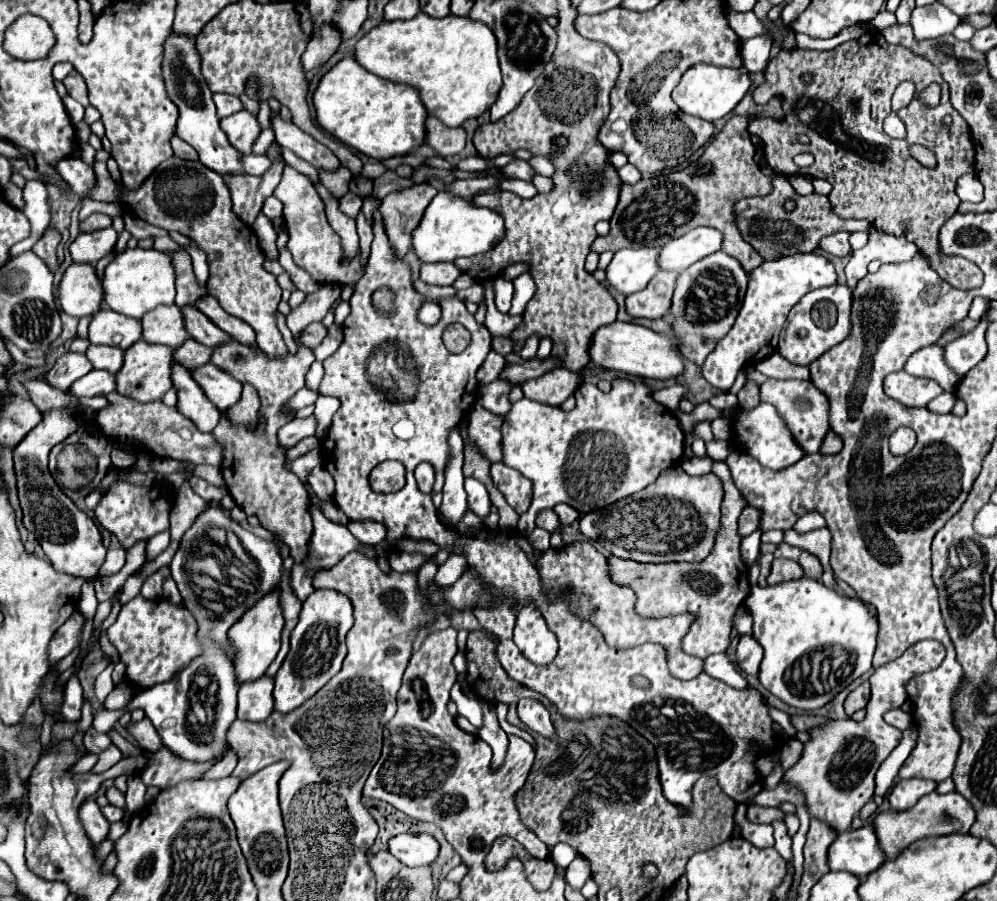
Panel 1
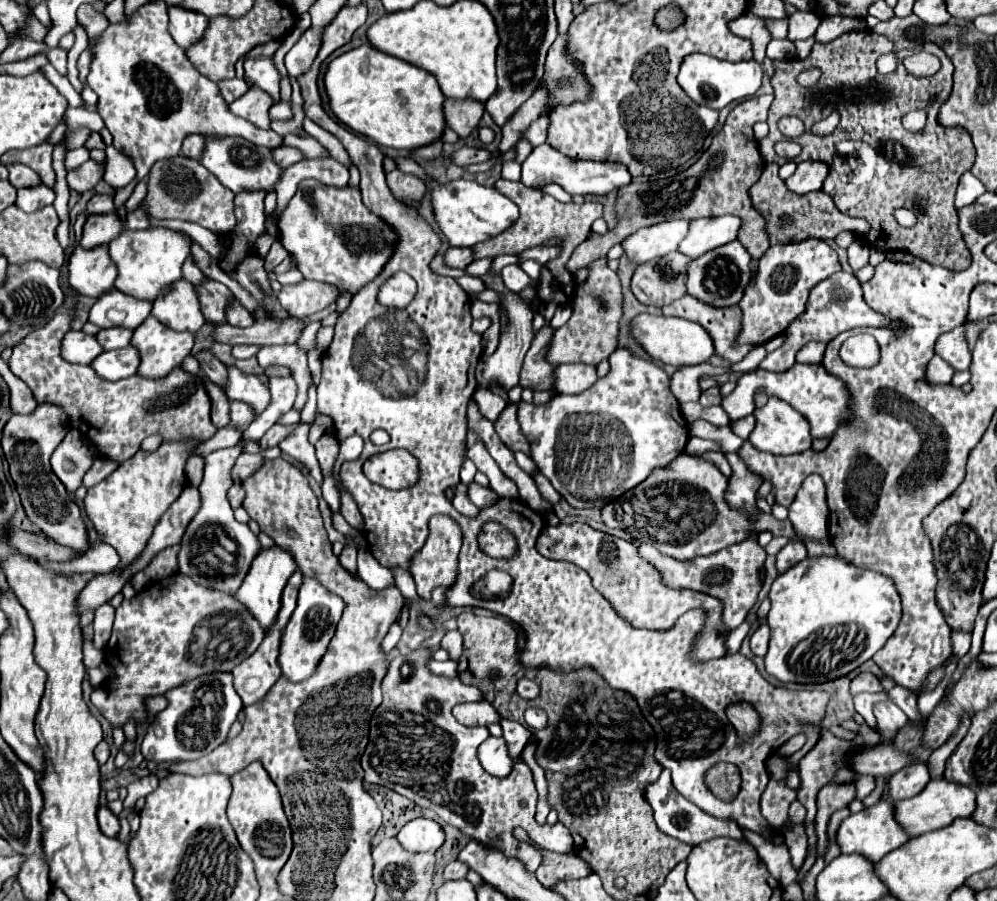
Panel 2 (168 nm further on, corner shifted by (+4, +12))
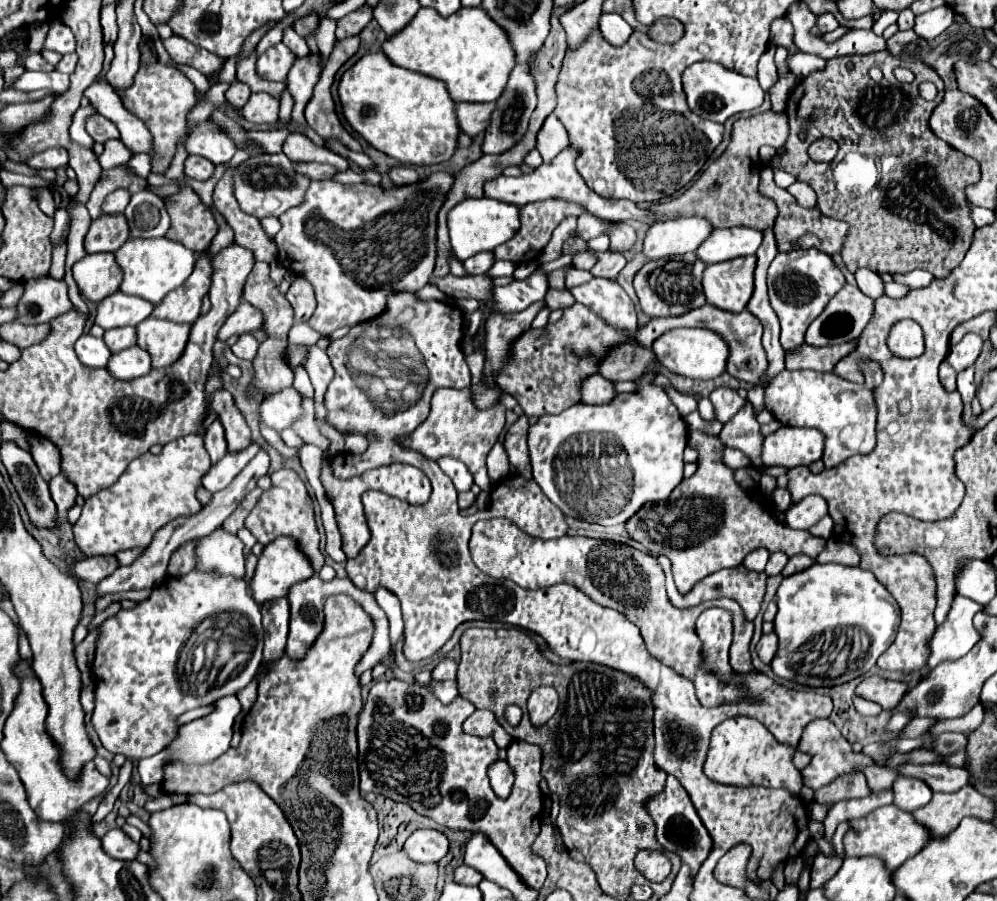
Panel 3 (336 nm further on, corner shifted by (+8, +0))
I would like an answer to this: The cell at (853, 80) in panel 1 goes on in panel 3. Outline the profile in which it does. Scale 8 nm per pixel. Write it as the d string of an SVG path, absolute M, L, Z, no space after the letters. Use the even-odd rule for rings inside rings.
M888 51L828 59L824 69L814 71L812 75L802 79L790 95L786 105L790 129L786 151L782 155L774 155L768 165L788 171L798 181L808 183L818 195L818 209L824 215L836 217L838 221L846 221L850 225L840 251L850 273L860 267L866 267L874 273L906 273L912 269L926 269L934 277L948 277L952 269L956 269L964 259L972 243L972 231L976 229L968 215L964 187L980 179L980 167L976 159L956 151L954 147L932 135L928 119L942 97L944 81L928 63L906 63L892 57ZM848 63L852 63L852 69L848 69ZM870 67L882 69L884 79L880 83L874 83L870 79ZM894 67L908 67L916 73L916 79L910 85L900 81L896 85L896 77L892 73ZM922 81L932 81L938 87L938 95L934 101L924 101L918 95L918 85ZM808 117L812 117L814 121L806 123ZM802 131L806 133L804 141L800 139ZM820 137L832 137L834 141L838 141L838 155L830 163L816 163L808 157L810 143Z

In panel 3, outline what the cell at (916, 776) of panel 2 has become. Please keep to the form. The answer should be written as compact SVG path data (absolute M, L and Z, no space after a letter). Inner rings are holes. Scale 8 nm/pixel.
M898 777L892 785L892 793L894 805L908 813L924 807L932 799L932 789L924 781L914 777Z

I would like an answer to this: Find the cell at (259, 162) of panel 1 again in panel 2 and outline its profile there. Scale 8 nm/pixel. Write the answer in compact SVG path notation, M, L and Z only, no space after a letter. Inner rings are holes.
M278 147L278 149L274 151L274 159L276 159L276 163L278 163L280 167L286 169L286 167L302 161L302 159L304 159L304 153L302 153L300 149L292 149L292 147Z

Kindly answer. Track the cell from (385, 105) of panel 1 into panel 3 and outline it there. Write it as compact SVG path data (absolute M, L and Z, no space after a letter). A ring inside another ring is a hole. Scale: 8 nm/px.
M368 53L342 73L338 99L348 125L374 149L402 165L434 165L454 155L460 129L454 101L442 81L402 69L384 53Z

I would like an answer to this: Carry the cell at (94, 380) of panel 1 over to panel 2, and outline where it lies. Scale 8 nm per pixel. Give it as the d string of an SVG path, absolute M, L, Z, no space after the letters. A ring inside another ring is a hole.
M122 347L118 351L104 351L92 361L94 371L110 381L126 379L132 373L138 371L140 365L140 355L136 353L136 347Z

